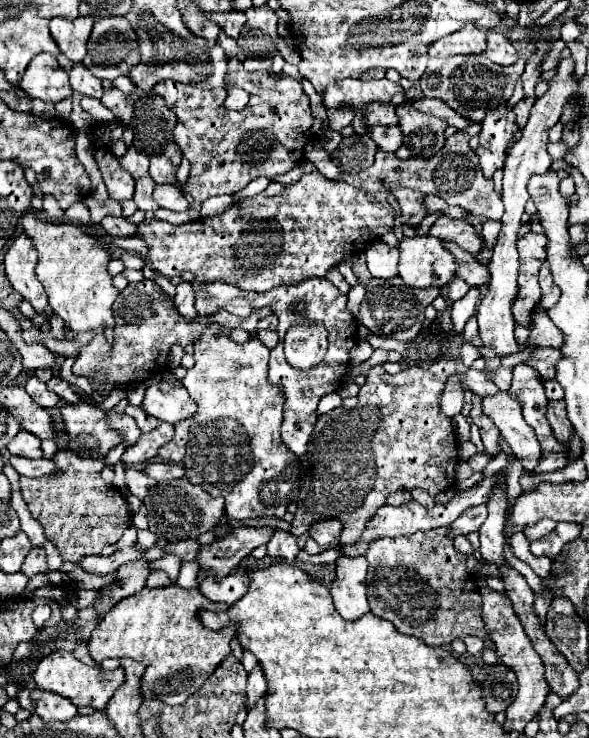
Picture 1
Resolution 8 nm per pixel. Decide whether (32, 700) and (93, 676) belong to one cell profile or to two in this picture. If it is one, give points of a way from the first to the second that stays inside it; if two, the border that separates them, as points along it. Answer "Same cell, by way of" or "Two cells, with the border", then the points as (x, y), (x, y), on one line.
Two cells, with the border (37, 688), (44, 691), (57, 693), (62, 697), (67, 697), (70, 701), (72, 701), (74, 705), (76, 705), (76, 707), (79, 708)

